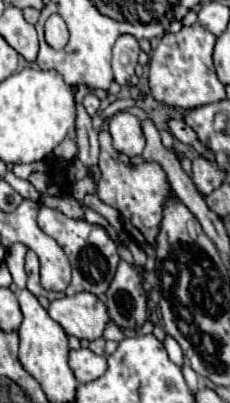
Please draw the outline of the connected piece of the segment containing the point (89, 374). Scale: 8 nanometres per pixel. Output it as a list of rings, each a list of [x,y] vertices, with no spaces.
[[[91,349],[69,351],[69,367],[73,369],[77,383],[89,383],[105,373],[105,357],[95,355]]]

